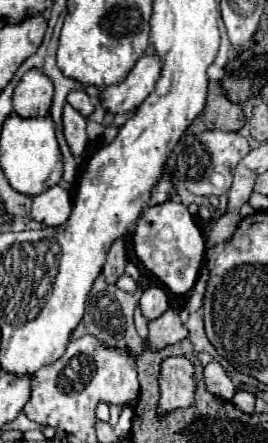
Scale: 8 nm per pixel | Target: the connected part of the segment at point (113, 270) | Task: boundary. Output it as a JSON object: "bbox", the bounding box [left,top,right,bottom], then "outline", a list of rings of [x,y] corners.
{"bbox":[102,239,126,283],"outline":[[[116,239],[108,251],[108,259],[102,269],[102,273],[106,275],[106,281],[116,283],[118,277],[124,273],[124,265],[126,265],[126,245],[124,245],[124,239]]]}

